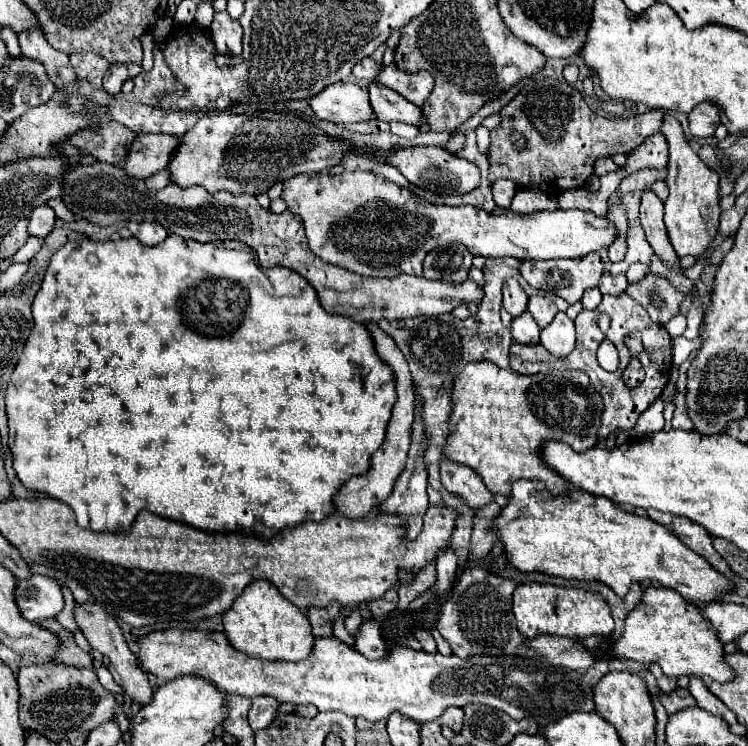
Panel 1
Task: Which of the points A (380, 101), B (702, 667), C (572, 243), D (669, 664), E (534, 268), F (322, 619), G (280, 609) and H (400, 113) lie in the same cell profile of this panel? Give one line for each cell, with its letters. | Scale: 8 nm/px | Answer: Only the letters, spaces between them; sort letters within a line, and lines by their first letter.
A H
B D
C
E
F
G

